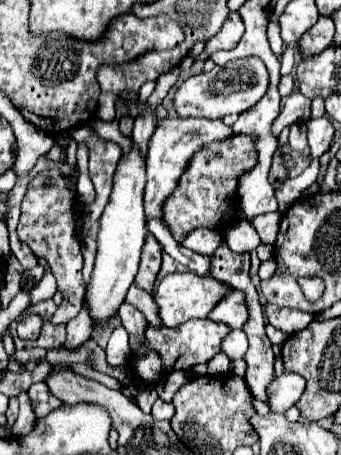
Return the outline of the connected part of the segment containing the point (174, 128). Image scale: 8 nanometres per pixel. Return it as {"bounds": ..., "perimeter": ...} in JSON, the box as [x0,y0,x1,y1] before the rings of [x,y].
{"bounds":[144,116,234,220],"perimeter":[[[176,116],[160,120],[156,132],[150,138],[150,148],[146,156],[146,188],[144,188],[146,218],[162,220],[164,202],[176,190],[178,180],[182,178],[188,166],[188,160],[210,142],[222,142],[228,140],[230,136],[234,136],[232,128],[220,120],[178,120]]]}

